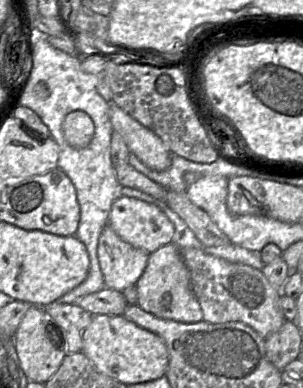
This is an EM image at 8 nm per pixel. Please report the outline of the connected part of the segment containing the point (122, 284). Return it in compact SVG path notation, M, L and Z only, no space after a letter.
M107 225L98 243L98 260L105 286L123 292L142 276L149 253L124 241Z

